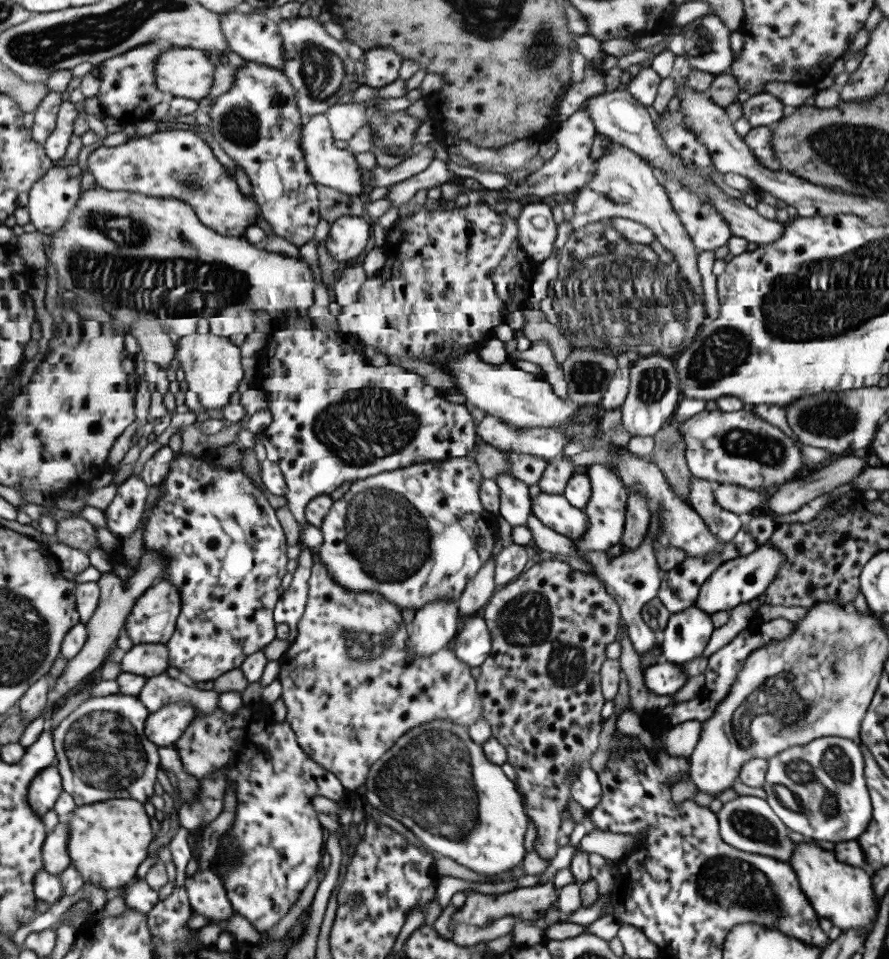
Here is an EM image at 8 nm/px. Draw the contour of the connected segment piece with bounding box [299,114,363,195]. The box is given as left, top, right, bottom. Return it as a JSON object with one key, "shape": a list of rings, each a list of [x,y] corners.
{"shape":[[[325,114],[315,115],[309,119],[305,119],[299,135],[300,147],[303,151],[306,169],[314,183],[335,188],[335,190],[339,190],[343,194],[361,194],[363,184],[361,183],[361,175],[357,169],[357,162],[349,151],[337,149],[333,145],[334,138],[329,130],[328,120]]]}

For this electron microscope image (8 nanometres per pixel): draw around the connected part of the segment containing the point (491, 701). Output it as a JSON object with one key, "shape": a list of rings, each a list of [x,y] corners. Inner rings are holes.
{"shape":[[[557,559],[530,563],[523,572],[519,573],[519,576],[516,576],[513,582],[499,587],[490,597],[487,606],[480,613],[490,636],[490,649],[485,660],[479,665],[480,673],[476,679],[476,693],[479,697],[481,711],[480,717],[485,719],[490,726],[491,737],[496,738],[496,741],[505,747],[506,764],[514,768],[515,782],[519,785],[519,789],[523,791],[524,813],[535,826],[533,851],[541,858],[551,860],[560,848],[557,845],[557,837],[560,833],[561,813],[570,799],[571,781],[568,772],[574,768],[574,764],[586,766],[591,754],[597,750],[597,736],[599,736],[603,723],[599,711],[605,701],[600,691],[599,671],[601,663],[606,659],[605,647],[615,640],[615,634],[617,634],[617,624],[619,624],[620,617],[619,605],[607,594],[607,591],[593,574],[575,570],[567,565],[565,561]]]}

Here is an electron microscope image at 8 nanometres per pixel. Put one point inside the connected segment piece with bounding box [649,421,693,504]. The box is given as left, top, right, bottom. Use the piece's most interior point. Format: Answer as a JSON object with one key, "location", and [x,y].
{"location":[667,453]}

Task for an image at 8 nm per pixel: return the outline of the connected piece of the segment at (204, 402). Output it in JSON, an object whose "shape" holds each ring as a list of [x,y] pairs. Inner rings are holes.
{"shape":[[[189,334],[181,336],[174,346],[175,359],[179,362],[181,370],[185,374],[187,389],[197,395],[199,404],[205,410],[222,411],[227,404],[231,394],[242,388],[241,378],[243,371],[240,364],[240,350],[233,346],[227,339],[213,334]]]}

